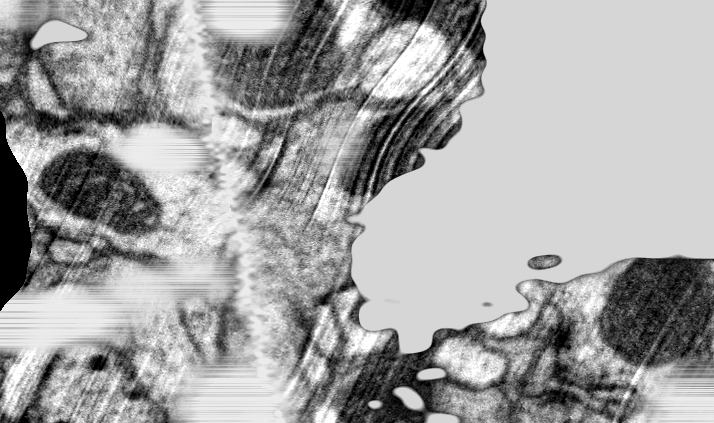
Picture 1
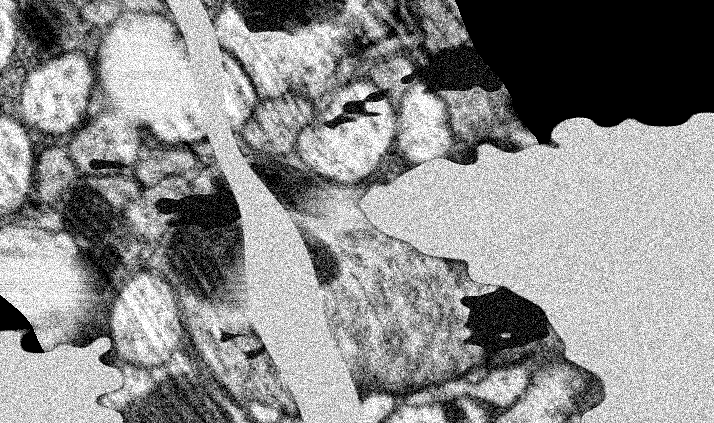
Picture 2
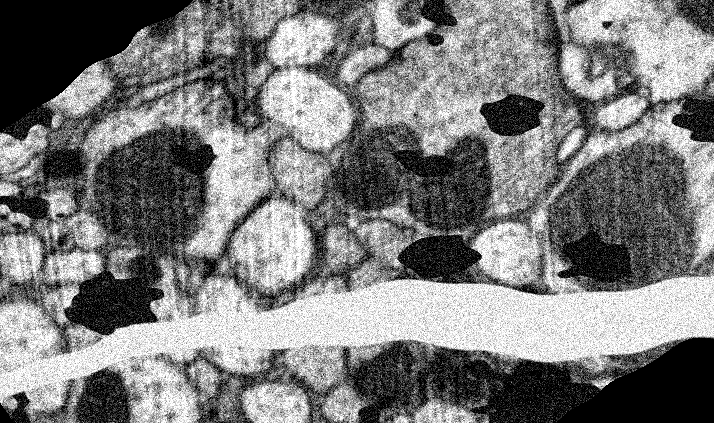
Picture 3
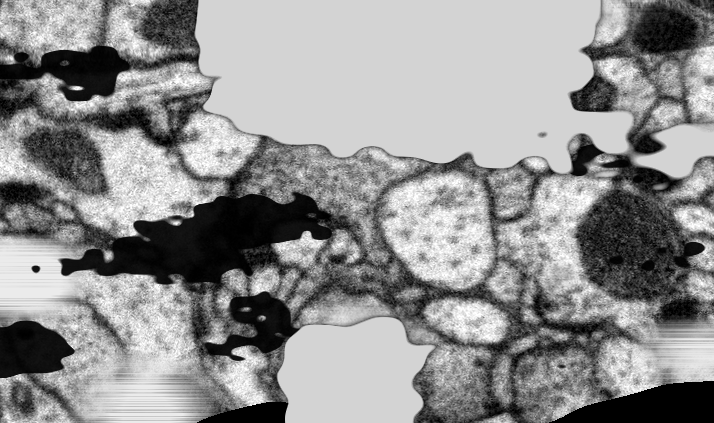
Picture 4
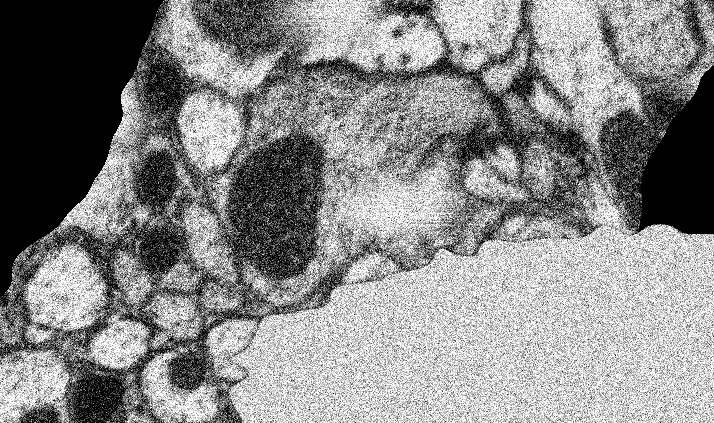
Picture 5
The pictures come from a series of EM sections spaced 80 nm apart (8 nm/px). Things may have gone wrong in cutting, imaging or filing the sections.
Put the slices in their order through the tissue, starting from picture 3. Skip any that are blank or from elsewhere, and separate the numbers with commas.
3, 2, 1, 5, 4

